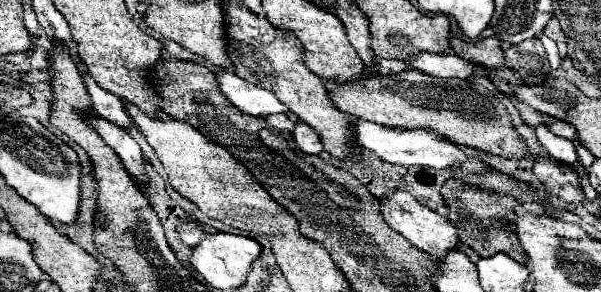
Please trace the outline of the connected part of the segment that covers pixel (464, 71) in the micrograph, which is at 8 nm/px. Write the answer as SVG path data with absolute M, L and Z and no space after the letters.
M417 53L411 59L405 59L403 63L409 69L423 71L425 75L431 75L431 77L459 77L459 79L467 79L475 69L481 69L479 65L463 61L455 53L443 53L443 55Z

